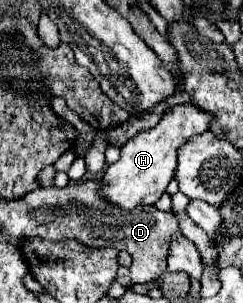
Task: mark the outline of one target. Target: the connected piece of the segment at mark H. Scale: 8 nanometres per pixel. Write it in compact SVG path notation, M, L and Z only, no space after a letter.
M194 103L174 105L164 111L160 123L148 131L140 131L136 137L132 137L126 145L122 145L122 157L120 161L108 165L104 177L102 177L102 195L124 209L134 209L138 205L154 205L160 195L166 191L170 179L176 173L178 165L178 149L188 143L192 137L202 135L210 129L210 121L214 117L196 107Z

